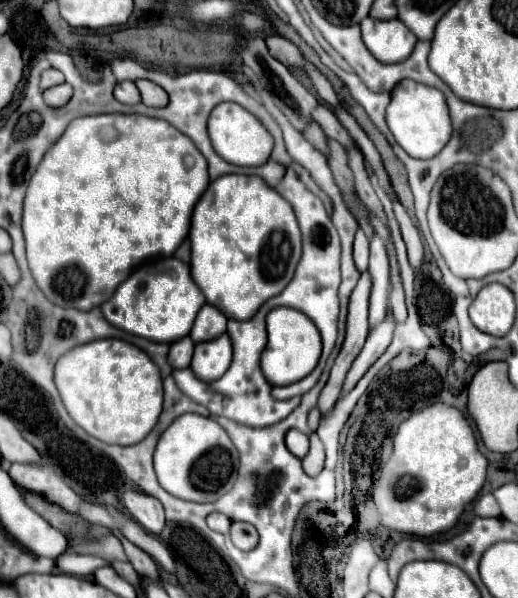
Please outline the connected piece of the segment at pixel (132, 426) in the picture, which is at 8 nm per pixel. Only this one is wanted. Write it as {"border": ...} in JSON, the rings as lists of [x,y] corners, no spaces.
{"border":[[[98,339],[74,347],[58,361],[54,381],[70,417],[104,443],[134,445],[142,441],[162,411],[160,369],[142,349],[122,339]]]}

